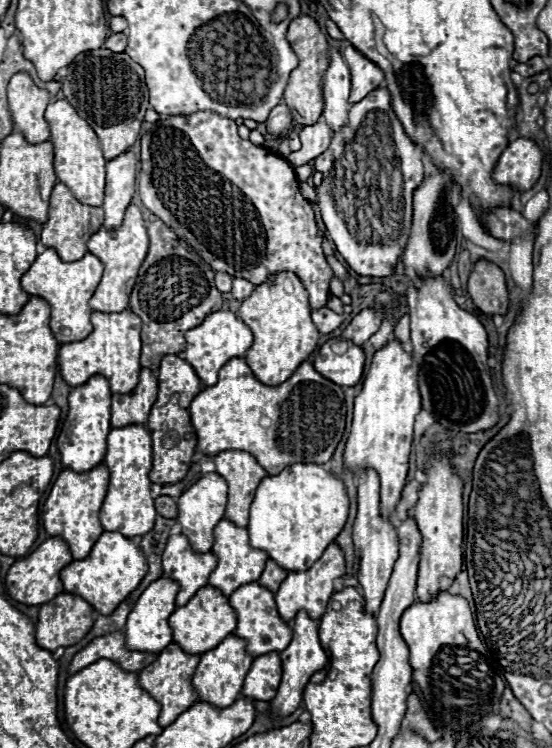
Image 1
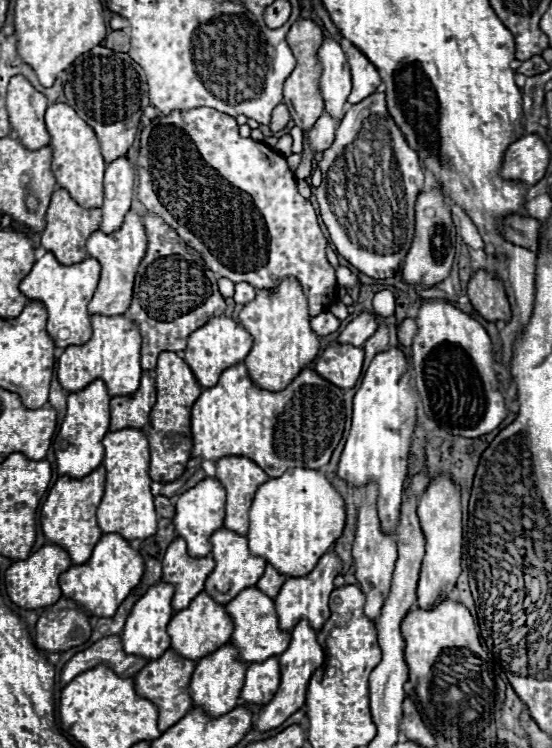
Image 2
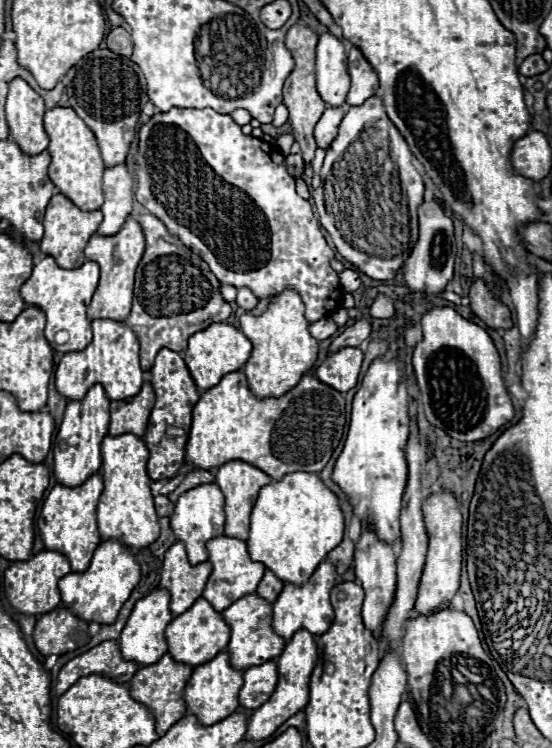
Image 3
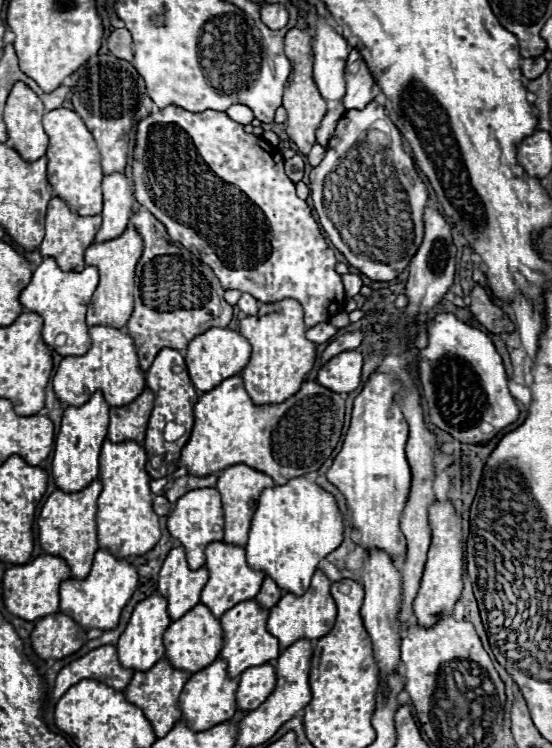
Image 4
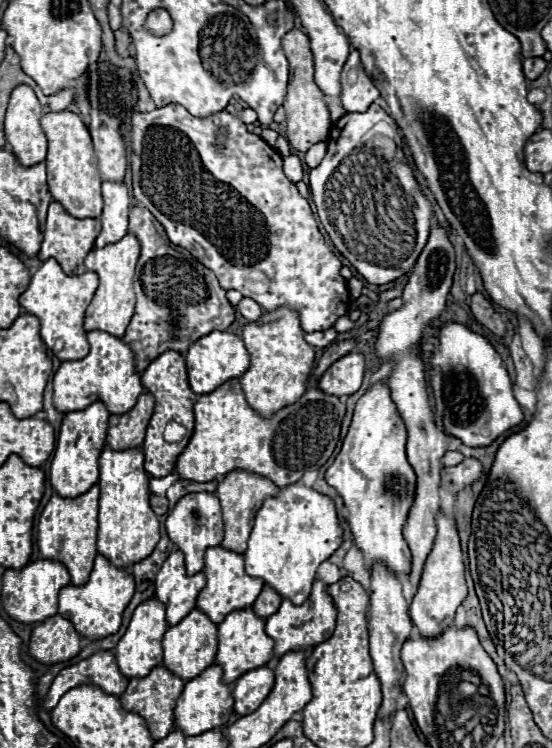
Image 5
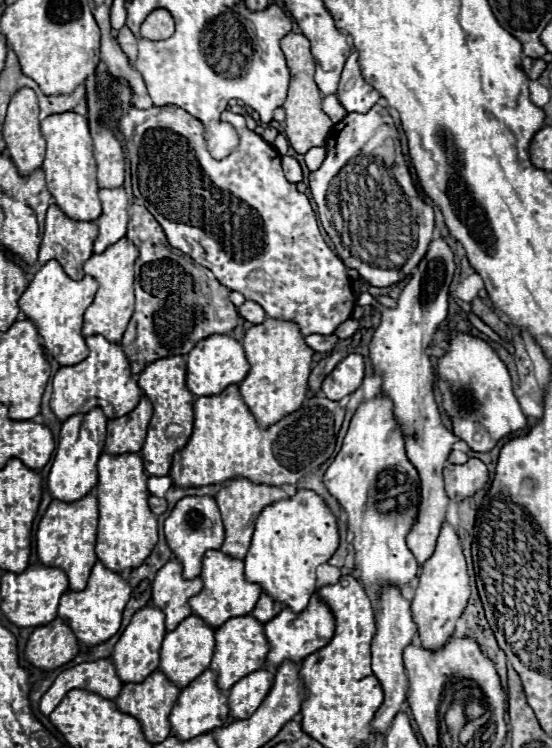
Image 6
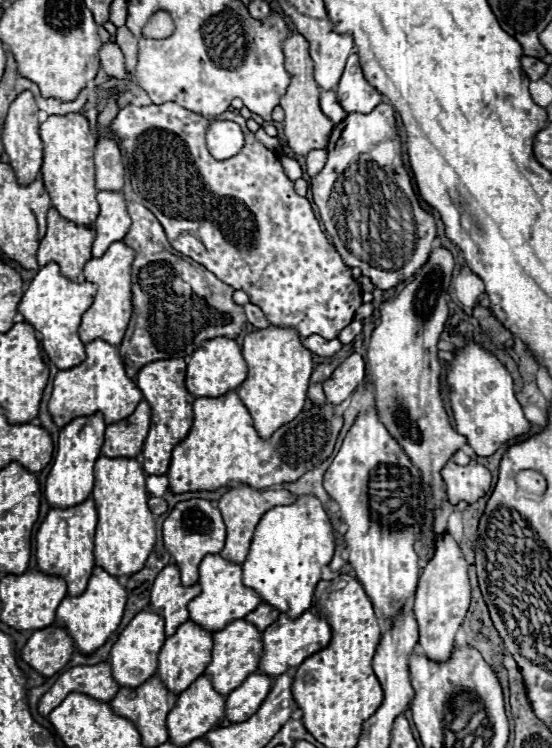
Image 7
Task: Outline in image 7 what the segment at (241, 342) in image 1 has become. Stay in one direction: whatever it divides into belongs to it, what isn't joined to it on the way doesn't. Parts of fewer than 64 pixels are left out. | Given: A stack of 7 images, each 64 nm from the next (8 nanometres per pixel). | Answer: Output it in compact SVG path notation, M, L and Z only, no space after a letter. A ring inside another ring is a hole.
M212 338L190 354L186 388L194 396L216 398L220 394L226 394L228 390L236 390L246 380L246 374L248 374L248 366L242 358L242 348L238 346L238 342L232 338Z

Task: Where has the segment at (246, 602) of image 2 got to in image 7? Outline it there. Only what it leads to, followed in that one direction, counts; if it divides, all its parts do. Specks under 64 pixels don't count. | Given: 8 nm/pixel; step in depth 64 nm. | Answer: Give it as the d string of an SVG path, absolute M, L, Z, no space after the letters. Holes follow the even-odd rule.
M236 620L230 622L224 630L218 630L214 634L214 648L212 648L212 662L206 668L206 674L212 676L212 684L220 694L230 694L236 686L240 686L240 682L244 682L244 678L248 678L248 674L258 672L258 664L260 658L264 654L264 644L262 644L262 632L246 622L246 620Z

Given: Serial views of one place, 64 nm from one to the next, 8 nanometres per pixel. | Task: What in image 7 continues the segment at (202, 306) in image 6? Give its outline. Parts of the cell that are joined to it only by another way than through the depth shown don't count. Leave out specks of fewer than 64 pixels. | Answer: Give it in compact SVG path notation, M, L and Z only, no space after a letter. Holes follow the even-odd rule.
M128 202L128 214L132 218L132 226L124 236L124 242L136 252L132 264L134 312L120 344L128 376L134 378L142 366L156 360L186 358L208 338L236 338L240 328L246 324L246 318L242 306L232 300L234 290L204 266L176 252L166 240L164 228L146 206L140 202Z

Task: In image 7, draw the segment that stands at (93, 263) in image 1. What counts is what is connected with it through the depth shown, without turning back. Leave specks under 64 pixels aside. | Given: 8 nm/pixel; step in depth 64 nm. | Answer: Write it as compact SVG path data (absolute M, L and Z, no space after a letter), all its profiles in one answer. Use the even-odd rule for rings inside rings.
M50 262L38 270L18 304L18 312L24 316L28 324L32 324L42 334L44 352L60 370L68 370L68 366L78 366L86 358L86 350L78 336L78 328L84 310L88 310L88 306L94 300L94 294L96 286L92 282L70 282L60 274L60 266Z

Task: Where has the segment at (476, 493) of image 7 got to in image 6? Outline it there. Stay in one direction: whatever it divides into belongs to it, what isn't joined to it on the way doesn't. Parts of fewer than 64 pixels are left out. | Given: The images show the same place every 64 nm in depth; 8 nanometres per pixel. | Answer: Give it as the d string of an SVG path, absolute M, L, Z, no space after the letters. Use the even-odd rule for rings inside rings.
M470 458L465 464L448 464L444 468L444 490L454 500L460 502L474 496L488 482L486 465L477 458Z

